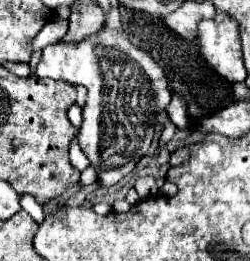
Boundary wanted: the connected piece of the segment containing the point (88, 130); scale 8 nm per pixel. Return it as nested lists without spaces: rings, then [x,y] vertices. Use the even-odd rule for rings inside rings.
[[[110,29],[76,45],[56,43],[44,47],[36,75],[86,87],[88,99],[82,113],[78,143],[96,169],[102,187],[116,185],[136,167],[140,157],[148,153],[156,115],[166,111],[172,97],[162,67],[158,67],[146,51],[134,47],[128,37]]]

